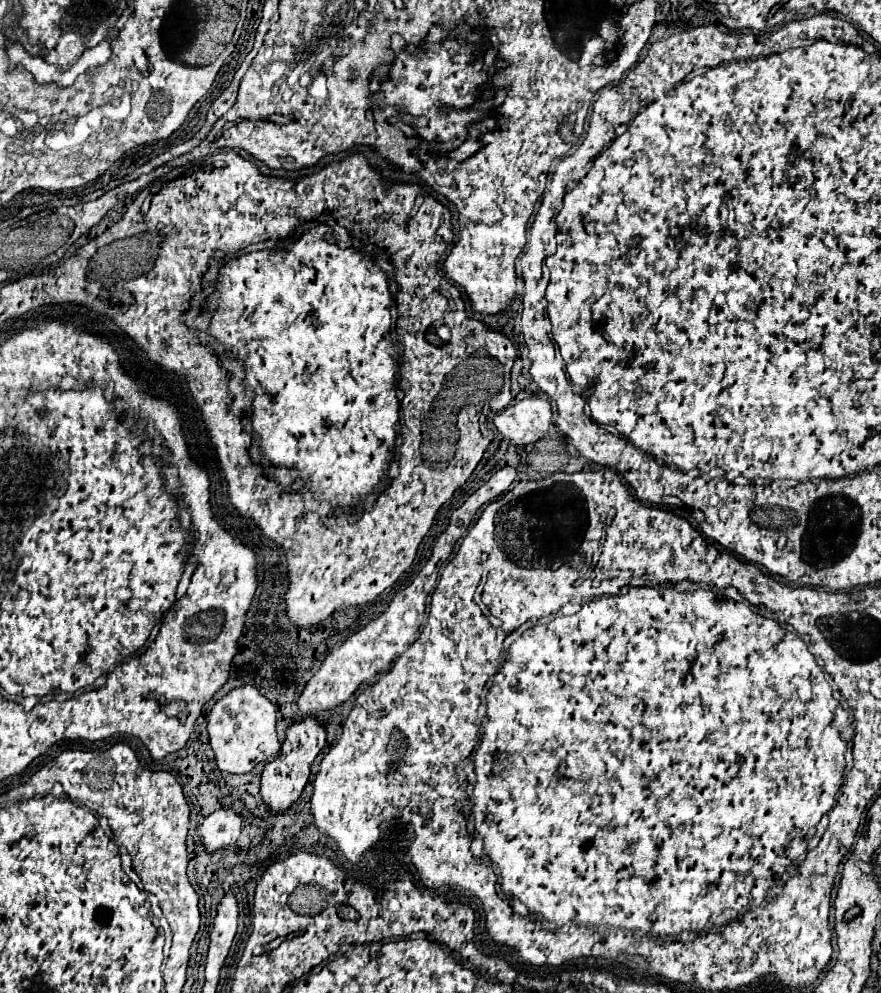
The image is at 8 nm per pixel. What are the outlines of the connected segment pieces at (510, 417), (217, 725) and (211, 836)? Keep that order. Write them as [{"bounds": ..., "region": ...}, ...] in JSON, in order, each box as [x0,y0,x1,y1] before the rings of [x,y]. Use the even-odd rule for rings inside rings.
[{"bounds":[493,397,551,445],"region":[[[529,397],[511,403],[493,417],[493,425],[515,445],[535,443],[551,425],[551,405],[543,397]]]},{"bounds":[207,685,281,775],"region":[[[241,685],[217,701],[207,725],[217,767],[227,773],[243,775],[253,771],[259,763],[277,757],[281,743],[275,731],[275,713],[275,705],[269,703],[253,685]]]},{"bounds":[201,809,242,851],"region":[[[219,809],[207,816],[201,827],[201,839],[207,851],[217,851],[233,845],[241,835],[242,818],[231,809]]]}]

